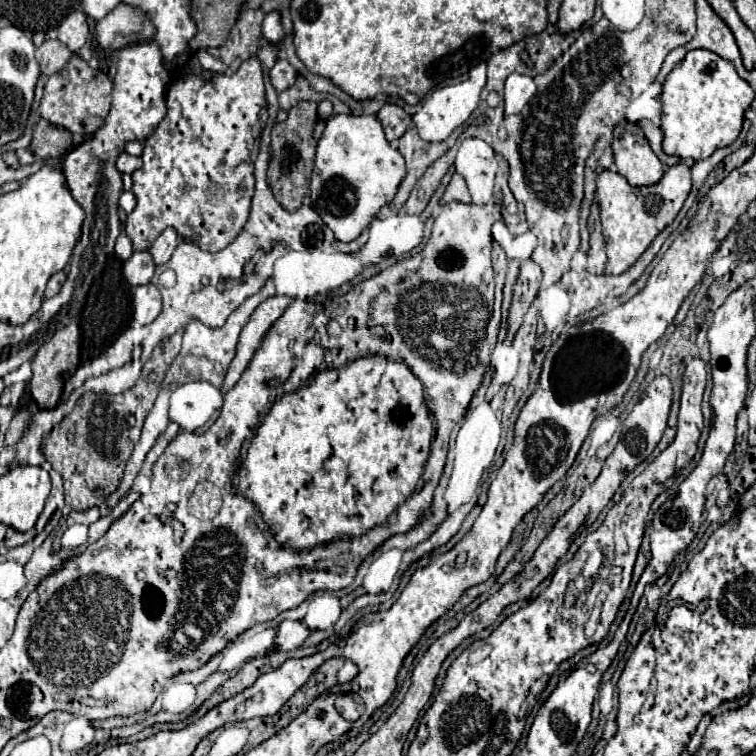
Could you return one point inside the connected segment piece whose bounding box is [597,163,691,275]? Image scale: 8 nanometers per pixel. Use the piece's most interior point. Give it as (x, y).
(632, 217)

